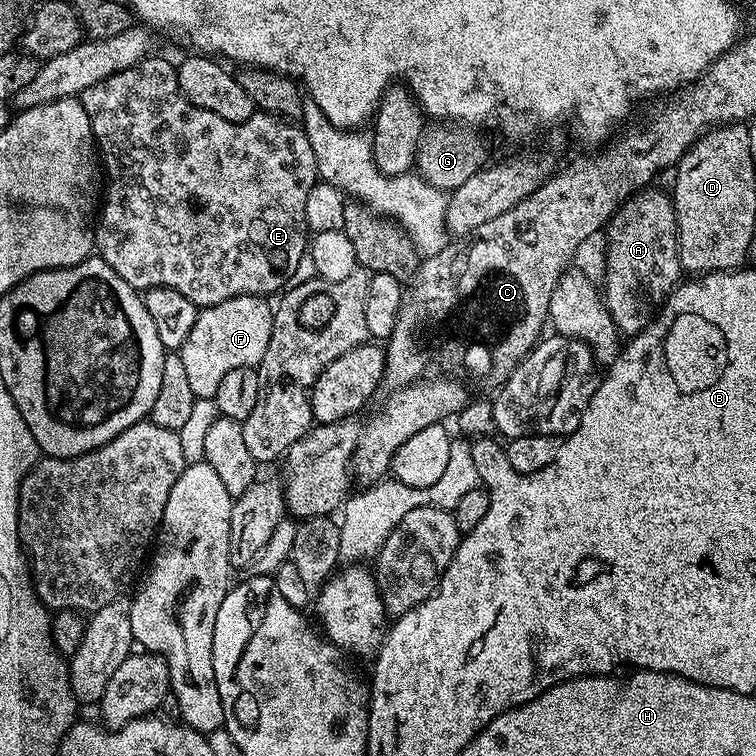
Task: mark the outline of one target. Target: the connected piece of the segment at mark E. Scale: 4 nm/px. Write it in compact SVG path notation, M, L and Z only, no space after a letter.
M155 58L138 62L118 74L110 74L110 78L100 80L85 90L79 97L79 102L90 118L92 139L102 157L103 171L104 168L108 171L108 197L105 200L103 197L102 200L102 211L99 213L98 227L94 232L94 244L106 266L110 266L110 270L114 270L114 274L118 274L122 282L137 290L158 286L173 288L178 290L178 294L190 298L190 302L194 302L197 309L209 308L235 296L259 296L276 291L279 293L285 287L298 260L306 253L306 245L310 240L306 222L306 198L318 182L314 149L311 148L303 127L259 110L253 112L252 117L241 124L226 122L226 118L218 118L218 114L210 114L210 110L202 110L189 102L180 92L176 64Z

